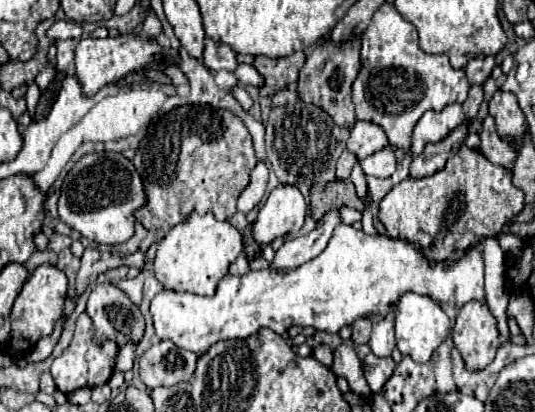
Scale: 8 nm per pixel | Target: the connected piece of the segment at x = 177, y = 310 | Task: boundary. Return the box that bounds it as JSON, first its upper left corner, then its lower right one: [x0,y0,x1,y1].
[151,223,485,355]

